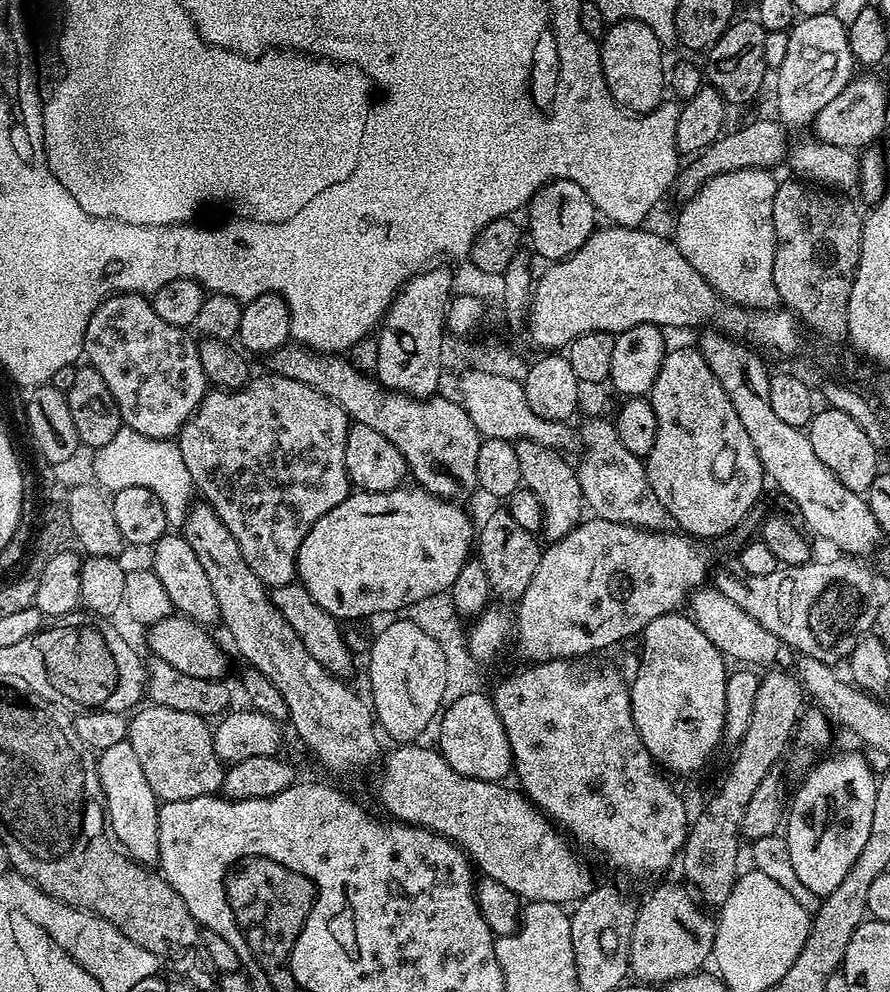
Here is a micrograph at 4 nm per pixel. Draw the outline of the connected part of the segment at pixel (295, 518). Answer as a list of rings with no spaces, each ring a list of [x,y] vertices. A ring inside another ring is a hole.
[[[267,374],[249,379],[242,388],[237,388],[235,392],[225,392],[223,390],[210,390],[202,398],[202,402],[196,407],[196,413],[184,423],[184,428],[180,431],[178,443],[182,450],[182,459],[186,462],[186,470],[190,470],[190,478],[195,491],[200,492],[203,499],[222,518],[222,526],[234,534],[234,542],[238,542],[238,550],[242,550],[242,558],[246,558],[246,566],[258,574],[258,578],[269,589],[278,586],[286,586],[297,579],[296,559],[298,550],[306,538],[306,534],[334,506],[338,506],[350,495],[350,485],[346,474],[346,438],[350,421],[348,416],[330,398],[323,396],[318,390],[314,390],[309,384],[294,382],[294,378]]]

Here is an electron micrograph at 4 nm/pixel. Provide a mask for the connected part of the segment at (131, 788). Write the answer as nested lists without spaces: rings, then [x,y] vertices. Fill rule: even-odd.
[[[126,739],[110,746],[110,750],[99,753],[96,773],[104,791],[106,820],[110,825],[110,832],[115,843],[136,863],[145,866],[159,865],[158,818],[160,810],[154,790],[150,790],[150,782],[146,782],[146,774],[142,771],[142,765],[138,763],[138,757],[134,754],[134,746],[130,746],[130,742]]]

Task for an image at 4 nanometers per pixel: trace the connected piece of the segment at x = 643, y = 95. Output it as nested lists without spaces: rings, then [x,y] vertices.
[[[618,20],[609,23],[598,43],[602,74],[617,104],[629,114],[653,112],[660,107],[666,96],[666,50],[658,42],[654,30],[640,20]]]

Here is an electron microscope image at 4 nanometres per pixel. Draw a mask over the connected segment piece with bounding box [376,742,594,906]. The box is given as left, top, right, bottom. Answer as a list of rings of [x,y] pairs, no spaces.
[[[420,742],[402,744],[393,747],[394,750],[388,757],[383,757],[384,769],[380,772],[380,785],[376,792],[380,795],[381,806],[389,812],[385,813],[391,819],[402,824],[417,824],[419,828],[445,836],[463,850],[464,855],[483,875],[494,878],[494,882],[502,882],[502,886],[509,890],[514,890],[521,901],[554,902],[568,906],[592,891],[594,881],[591,870],[575,856],[577,853],[570,847],[559,827],[523,791],[515,787],[503,788],[505,785],[495,780],[466,778],[458,774],[458,770],[454,770],[454,766],[450,766],[450,762],[446,762],[444,755],[435,747],[423,748],[422,745]]]

